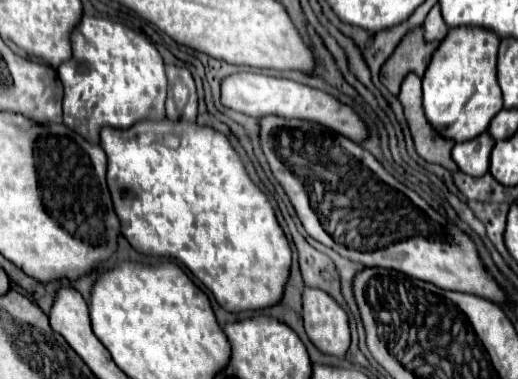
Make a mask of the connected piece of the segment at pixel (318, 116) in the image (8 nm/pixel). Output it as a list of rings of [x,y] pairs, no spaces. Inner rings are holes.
[[[236,73],[222,81],[222,103],[234,111],[246,113],[250,117],[288,117],[288,119],[302,119],[302,121],[316,121],[318,125],[324,125],[344,137],[348,137],[354,143],[362,143],[368,135],[368,129],[358,119],[358,115],[348,107],[338,103],[332,95],[312,89],[308,85],[282,79],[282,77],[270,77],[262,73]]]

